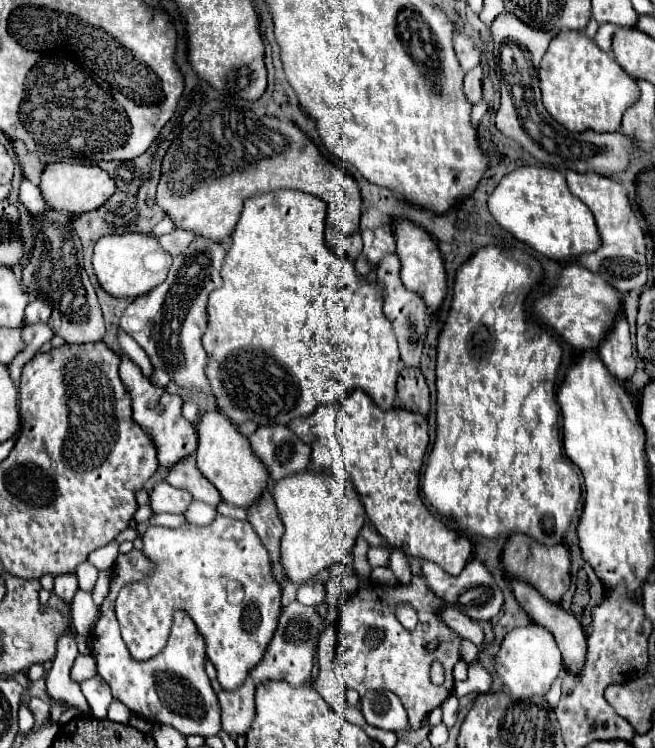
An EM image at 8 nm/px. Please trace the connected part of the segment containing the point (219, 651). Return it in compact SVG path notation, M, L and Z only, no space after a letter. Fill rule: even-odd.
M216 515L208 527L194 527L188 523L176 529L150 527L142 539L144 553L158 565L158 569L152 579L122 587L116 599L116 617L130 655L136 661L148 661L156 657L166 647L174 613L186 611L206 641L206 653L218 671L220 685L226 691L240 689L246 683L250 671L258 665L258 661L262 661L280 617L282 589L270 571L270 559L260 537L254 533L248 521Z

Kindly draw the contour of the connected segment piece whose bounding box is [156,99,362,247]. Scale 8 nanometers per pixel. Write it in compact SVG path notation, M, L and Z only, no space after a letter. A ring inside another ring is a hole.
M214 99L206 103L200 115L172 141L162 161L162 177L156 191L156 205L164 209L164 213L174 221L178 229L192 231L198 237L226 243L234 231L234 225L240 217L242 205L248 197L256 197L262 193L270 193L276 189L294 189L302 193L310 193L314 197L322 197L328 205L328 229L326 229L326 245L340 245L342 237L354 235L360 227L360 211L362 197L356 181L340 171L336 165L326 161L318 147L306 137L294 123L280 121L276 117L268 117L262 111L256 111L246 101L222 101Z

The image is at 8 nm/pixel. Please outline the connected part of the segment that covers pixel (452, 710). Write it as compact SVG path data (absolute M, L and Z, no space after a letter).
M450 695L450 697L448 697L448 701L442 705L442 709L444 709L444 717L442 717L442 721L444 721L444 725L450 729L450 727L456 723L458 697L456 697L456 695Z

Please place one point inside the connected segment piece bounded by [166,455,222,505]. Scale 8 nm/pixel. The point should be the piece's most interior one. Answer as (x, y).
(185, 476)

